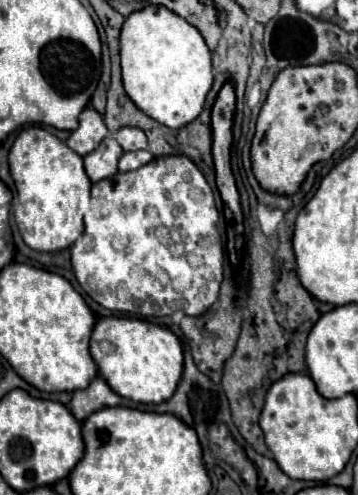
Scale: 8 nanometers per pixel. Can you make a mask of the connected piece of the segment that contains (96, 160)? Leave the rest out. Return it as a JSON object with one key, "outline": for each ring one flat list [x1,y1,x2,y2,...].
{"outline":[[105,138,99,148,85,156,85,170,91,182,99,182,103,178,111,178,117,174,117,162,123,154,123,148,115,138]]}

